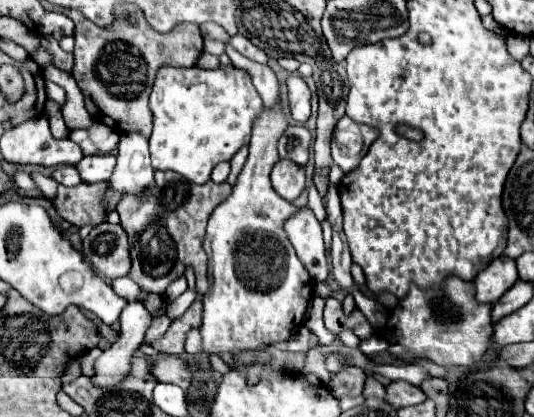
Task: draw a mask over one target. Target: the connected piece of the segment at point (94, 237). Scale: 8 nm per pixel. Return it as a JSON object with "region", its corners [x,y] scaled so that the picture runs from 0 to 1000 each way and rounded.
{"region":[[[193,532],[185,542],[178,542],[167,566],[155,576],[155,614],[159,624],[174,638],[174,647],[204,671],[215,671],[223,662],[238,662],[242,643],[245,643],[245,619],[242,619],[242,580],[238,580],[238,561],[234,552],[219,537],[204,537]]]}

